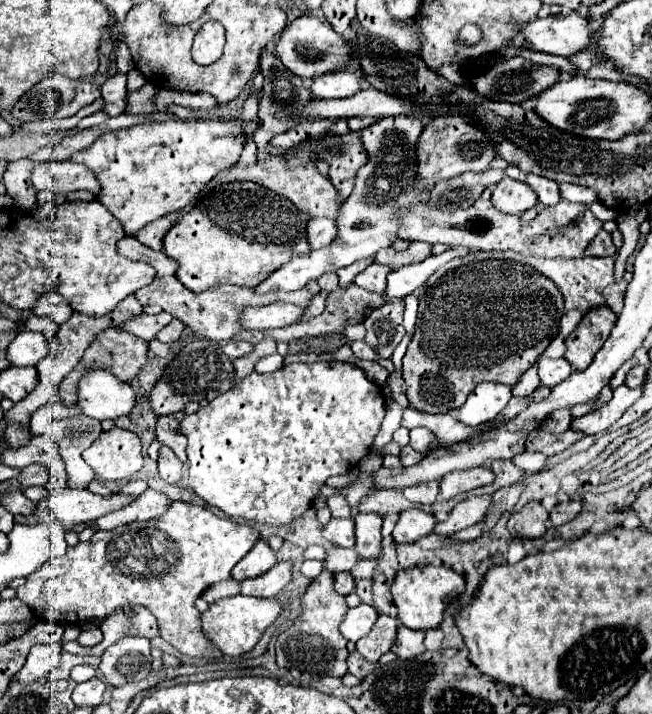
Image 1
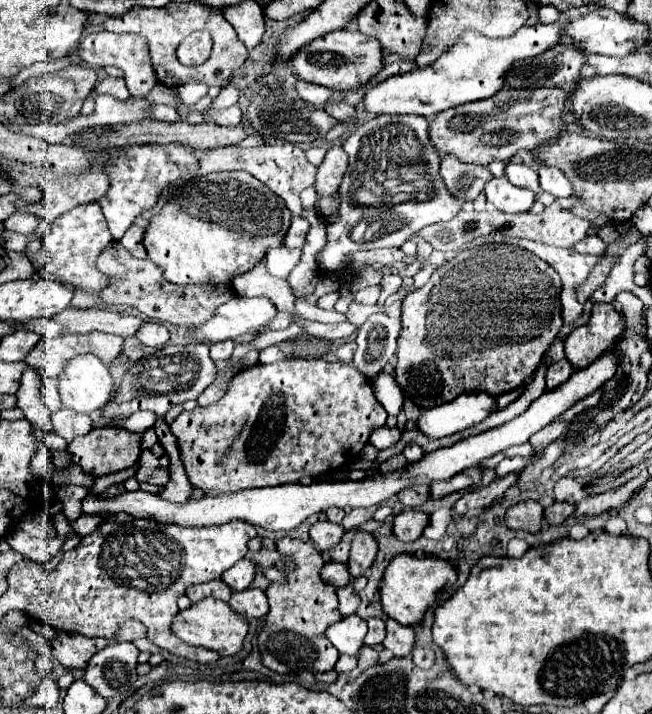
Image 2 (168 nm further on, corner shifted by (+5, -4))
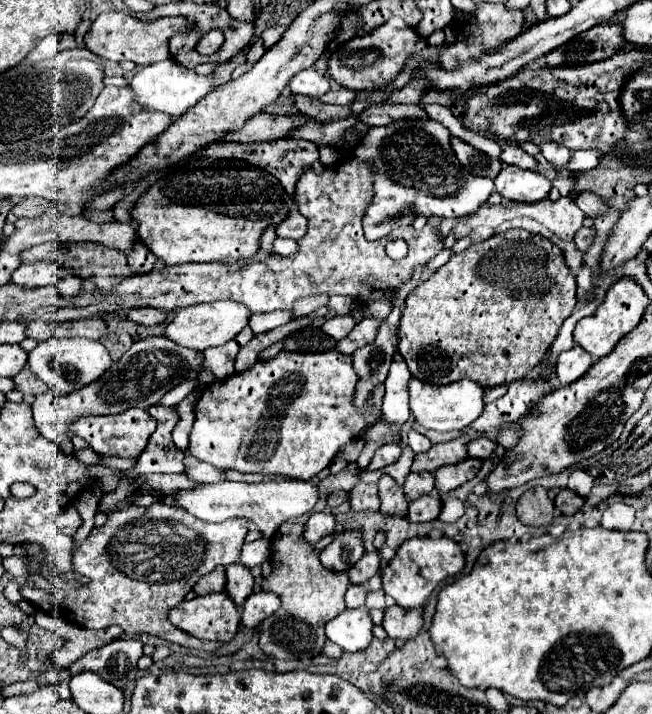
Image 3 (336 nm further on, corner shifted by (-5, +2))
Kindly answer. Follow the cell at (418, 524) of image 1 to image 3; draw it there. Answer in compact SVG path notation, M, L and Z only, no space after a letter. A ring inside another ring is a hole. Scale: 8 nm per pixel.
M427 493L409 503L407 519L411 519L411 523L423 523L437 519L439 513L441 513L441 499L431 497L431 493Z

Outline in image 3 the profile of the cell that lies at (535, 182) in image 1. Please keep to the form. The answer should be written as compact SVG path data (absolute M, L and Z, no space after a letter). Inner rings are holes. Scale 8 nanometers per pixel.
M507 143L507 145L501 145L501 155L499 155L501 161L505 161L507 165L517 165L517 167L523 167L523 169L537 169L537 161L535 157L531 157L529 153L525 153L521 147L513 145L513 143Z

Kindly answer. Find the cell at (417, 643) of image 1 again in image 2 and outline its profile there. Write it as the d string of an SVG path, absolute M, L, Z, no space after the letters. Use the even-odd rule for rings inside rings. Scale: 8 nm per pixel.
M387 619L387 637L383 641L383 647L389 649L395 657L405 657L415 647L415 631L413 627L399 625L393 619Z

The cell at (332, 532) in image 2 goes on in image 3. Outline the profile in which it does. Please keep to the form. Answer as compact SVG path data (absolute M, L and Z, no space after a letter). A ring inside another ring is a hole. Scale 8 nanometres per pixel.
M311 513L303 529L303 539L307 543L317 543L321 537L331 535L333 529L335 529L335 517L331 513Z

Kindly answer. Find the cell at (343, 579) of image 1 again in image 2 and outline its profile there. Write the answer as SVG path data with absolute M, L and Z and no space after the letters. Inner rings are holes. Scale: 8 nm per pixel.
M327 563L321 569L321 579L333 587L345 587L351 581L351 575L345 565L341 563Z

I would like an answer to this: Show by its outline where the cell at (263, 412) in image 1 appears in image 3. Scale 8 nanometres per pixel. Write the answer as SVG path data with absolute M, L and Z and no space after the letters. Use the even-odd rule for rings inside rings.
M335 349L325 353L279 351L273 359L257 361L247 371L233 373L221 381L213 381L201 391L201 397L195 405L195 423L191 429L189 453L221 469L261 475L287 475L293 479L309 481L321 469L329 467L341 445L357 439L363 429L381 413L383 385L375 387L375 393L371 397L373 405L357 411L351 403L355 383L357 375L351 357Z

